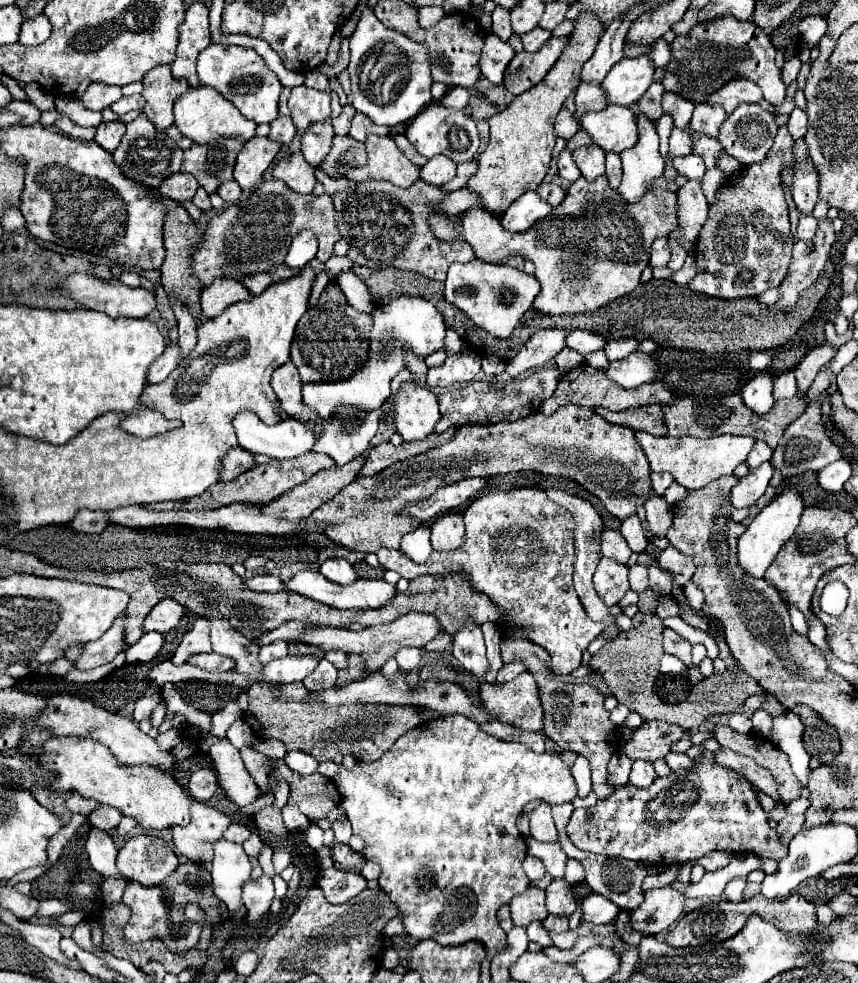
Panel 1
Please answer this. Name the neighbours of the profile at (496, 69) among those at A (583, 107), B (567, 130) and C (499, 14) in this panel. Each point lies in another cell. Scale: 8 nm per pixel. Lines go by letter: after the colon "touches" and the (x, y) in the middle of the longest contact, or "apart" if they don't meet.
A: apart
B: apart
C: touches (498, 36)

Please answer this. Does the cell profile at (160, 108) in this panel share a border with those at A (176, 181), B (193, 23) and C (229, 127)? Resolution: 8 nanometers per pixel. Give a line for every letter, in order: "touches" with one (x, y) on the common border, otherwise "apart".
A: apart
B: touches (178, 78)
C: touches (175, 102)

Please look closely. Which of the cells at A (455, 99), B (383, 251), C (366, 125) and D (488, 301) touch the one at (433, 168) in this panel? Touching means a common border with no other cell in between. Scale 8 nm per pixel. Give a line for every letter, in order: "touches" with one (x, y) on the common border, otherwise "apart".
A: apart
B: touches (428, 183)
C: apart
D: apart

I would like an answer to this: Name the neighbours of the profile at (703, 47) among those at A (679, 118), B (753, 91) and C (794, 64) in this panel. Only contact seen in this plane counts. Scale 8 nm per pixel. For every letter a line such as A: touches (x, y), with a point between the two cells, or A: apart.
A: touches (682, 96)
B: touches (736, 79)
C: touches (782, 78)

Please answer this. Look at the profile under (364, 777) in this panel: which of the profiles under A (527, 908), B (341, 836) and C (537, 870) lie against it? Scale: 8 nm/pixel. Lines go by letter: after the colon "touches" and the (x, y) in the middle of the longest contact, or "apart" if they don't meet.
A: touches (518, 893)
B: touches (350, 826)
C: touches (523, 870)

